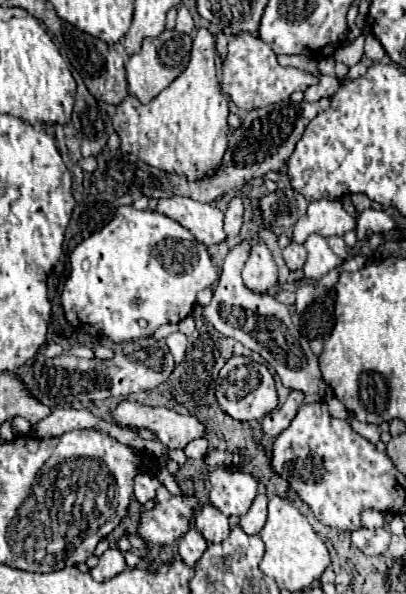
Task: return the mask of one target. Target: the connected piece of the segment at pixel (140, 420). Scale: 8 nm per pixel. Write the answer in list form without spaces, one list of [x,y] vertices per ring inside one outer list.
[[[124,400],[114,408],[114,418],[124,424],[124,426],[134,426],[134,428],[148,428],[152,430],[168,448],[184,448],[188,442],[192,442],[194,438],[204,438],[206,436],[206,426],[190,414],[180,414],[176,410],[170,408],[152,408],[152,406],[144,406],[132,400]]]

